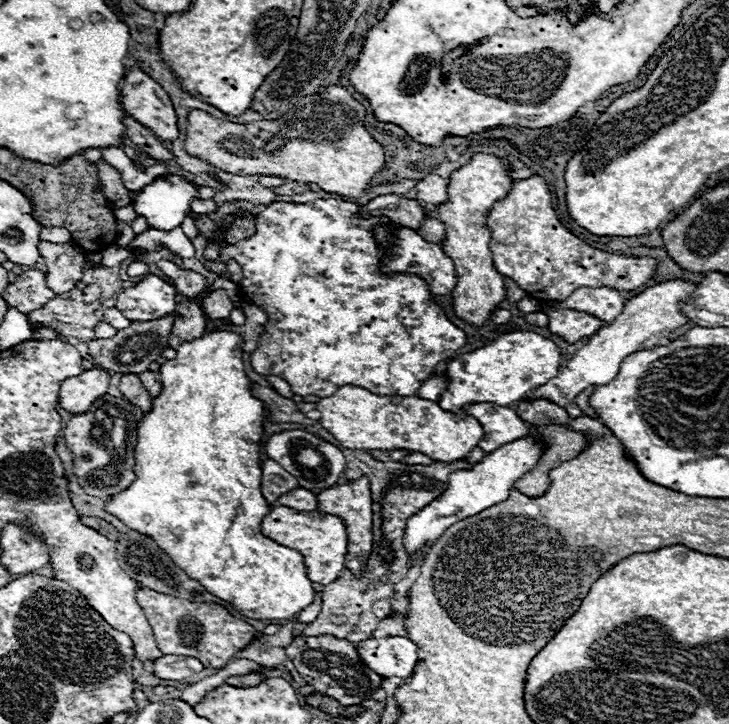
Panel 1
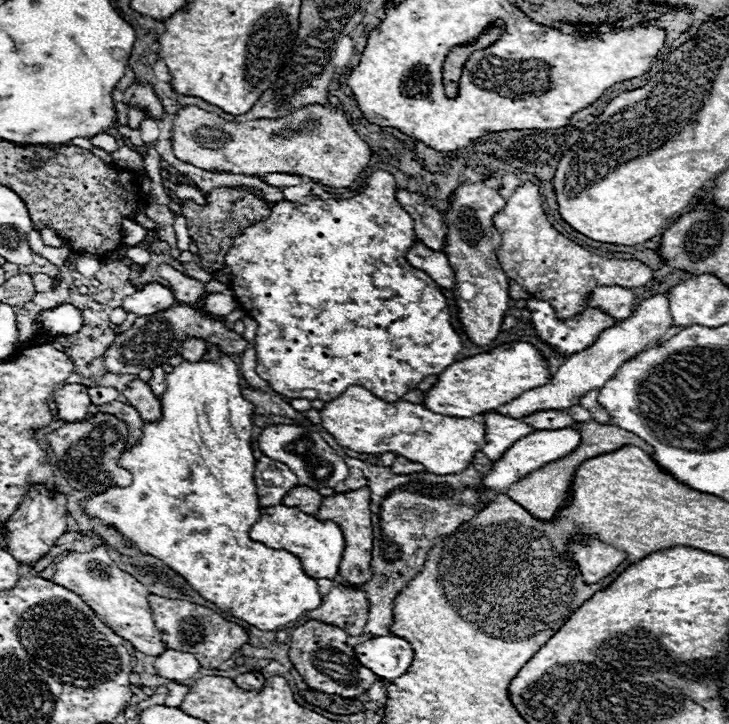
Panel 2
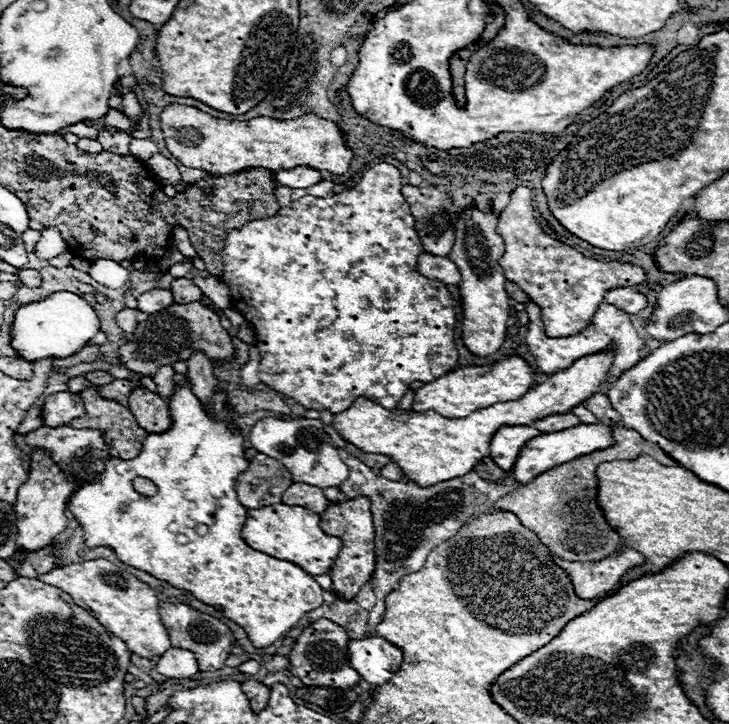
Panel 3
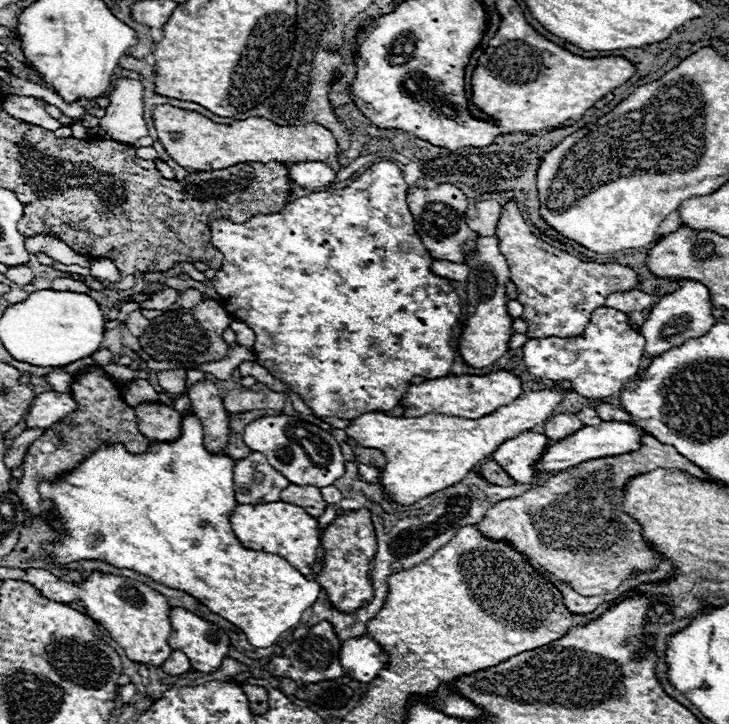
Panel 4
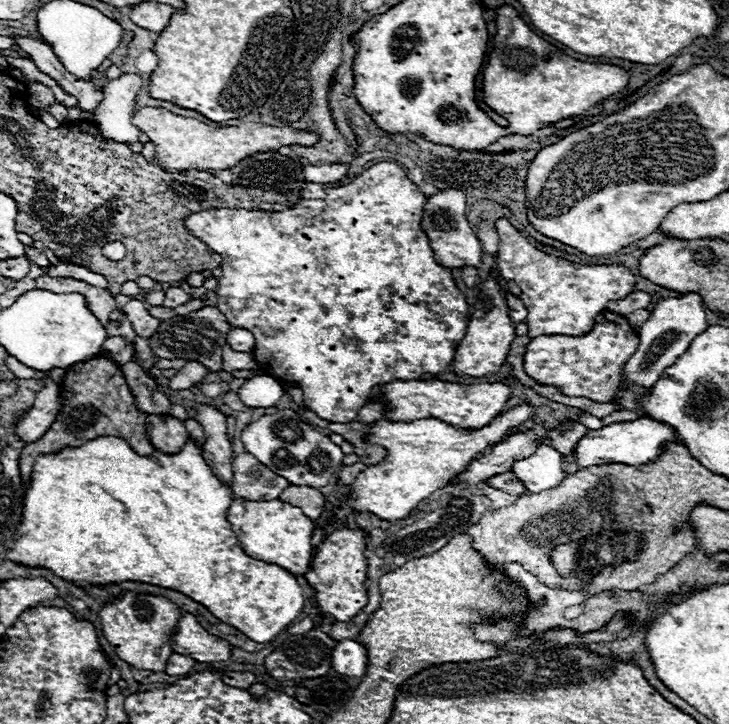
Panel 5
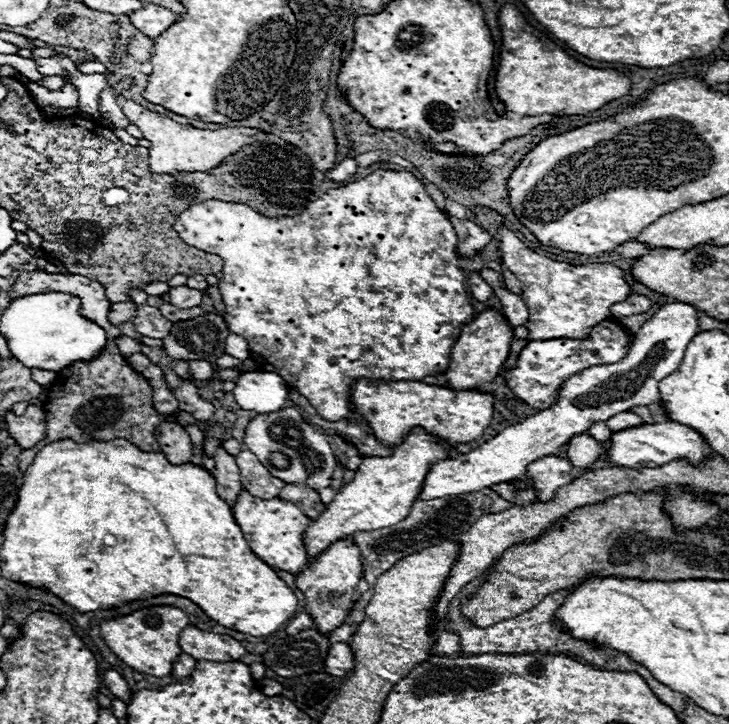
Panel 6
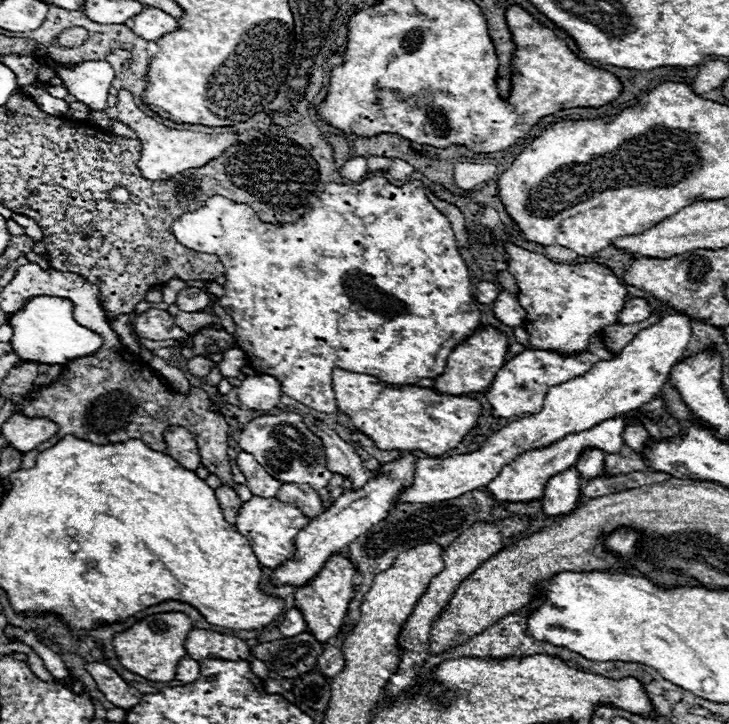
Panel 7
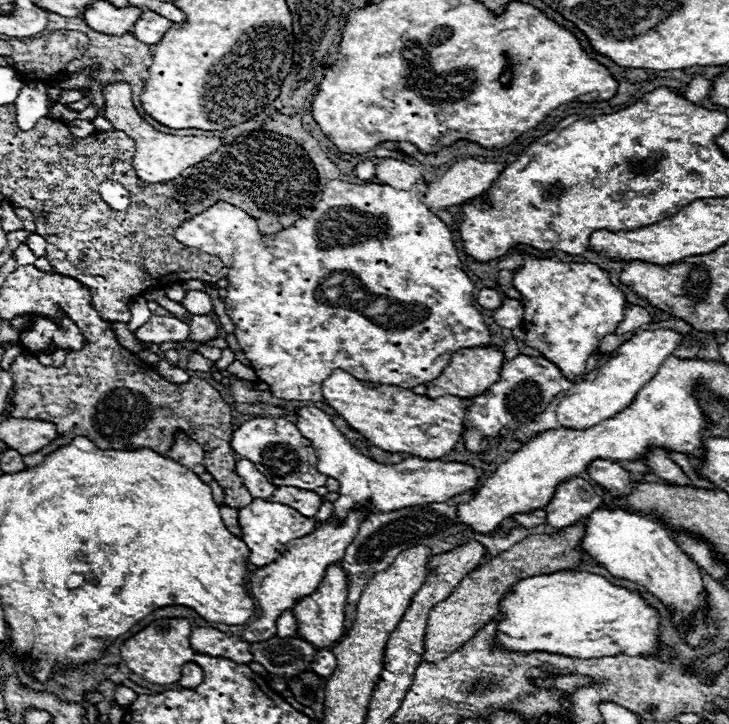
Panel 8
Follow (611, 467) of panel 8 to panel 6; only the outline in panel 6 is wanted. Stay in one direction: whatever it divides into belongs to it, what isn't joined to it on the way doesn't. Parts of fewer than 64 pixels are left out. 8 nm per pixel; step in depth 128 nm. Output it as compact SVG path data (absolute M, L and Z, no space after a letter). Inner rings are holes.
M580 434L580 436L572 436L572 440L568 440L568 444L564 446L566 458L576 466L576 468L588 468L592 462L596 462L604 448L600 446L600 442L592 440L592 436L588 434Z

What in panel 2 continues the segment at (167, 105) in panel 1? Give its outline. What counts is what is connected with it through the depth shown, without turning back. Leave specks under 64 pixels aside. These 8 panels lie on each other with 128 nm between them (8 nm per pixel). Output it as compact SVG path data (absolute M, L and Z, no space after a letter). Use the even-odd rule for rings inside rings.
M134 82L124 90L124 104L142 110L150 120L162 120L164 106L160 104L154 88L144 82Z

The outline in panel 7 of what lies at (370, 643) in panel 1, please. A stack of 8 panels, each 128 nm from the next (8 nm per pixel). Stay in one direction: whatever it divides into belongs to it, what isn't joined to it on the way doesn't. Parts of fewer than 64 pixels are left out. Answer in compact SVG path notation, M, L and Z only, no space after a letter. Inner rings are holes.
M334 646L326 648L324 654L318 658L318 670L328 678L338 676L344 670L344 666L346 666L344 654L340 648L334 648Z

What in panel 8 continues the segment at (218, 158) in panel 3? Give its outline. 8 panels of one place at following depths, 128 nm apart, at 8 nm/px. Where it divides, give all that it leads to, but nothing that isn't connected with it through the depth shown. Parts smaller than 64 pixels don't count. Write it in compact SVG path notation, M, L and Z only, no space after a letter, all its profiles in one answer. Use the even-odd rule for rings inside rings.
M116 82L104 88L104 118L108 118L116 130L126 132L136 142L132 166L136 170L136 176L148 184L164 184L174 180L178 174L182 174L182 170L206 160L224 144L218 136L174 136L154 130L134 108L132 90L126 82Z

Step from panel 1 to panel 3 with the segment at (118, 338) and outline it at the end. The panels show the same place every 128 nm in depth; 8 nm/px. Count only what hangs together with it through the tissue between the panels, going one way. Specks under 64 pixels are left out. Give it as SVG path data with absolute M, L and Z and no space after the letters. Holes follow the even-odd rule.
M198 302L172 304L156 314L150 314L148 320L138 322L136 332L132 334L132 340L126 340L120 346L118 364L126 366L132 372L154 376L154 372L160 366L186 360L194 350L202 350L208 358L214 358L214 360L226 360L234 356L230 334L222 328L220 316L216 312L212 312L210 308Z

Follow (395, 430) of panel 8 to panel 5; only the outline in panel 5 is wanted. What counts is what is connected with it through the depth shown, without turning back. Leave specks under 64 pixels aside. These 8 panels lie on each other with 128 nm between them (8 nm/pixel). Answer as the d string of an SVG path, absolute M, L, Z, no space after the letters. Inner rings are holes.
M396 380L382 388L376 388L386 398L386 420L392 422L412 422L420 418L438 418L456 428L482 428L490 424L504 410L510 388L502 382L482 382L482 384L456 384L444 380Z

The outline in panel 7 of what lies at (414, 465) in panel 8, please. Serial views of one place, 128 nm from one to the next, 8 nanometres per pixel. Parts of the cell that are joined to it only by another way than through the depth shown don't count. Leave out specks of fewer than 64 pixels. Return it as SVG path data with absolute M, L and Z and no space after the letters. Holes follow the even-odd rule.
M680 312L664 314L660 322L640 330L634 336L634 340L626 344L612 360L598 362L590 368L588 374L552 386L546 394L540 412L500 428L478 450L450 458L420 458L416 462L416 476L412 488L406 488L400 494L400 502L412 504L444 502L478 488L486 488L488 482L500 474L502 466L514 462L520 454L550 446L552 442L562 440L568 434L588 430L608 418L616 418L620 414L632 412L648 404L662 392L662 386L672 366L682 358L691 335L690 316ZM318 422L316 428L312 428L312 432L316 432L316 436L320 436L326 446L328 470L350 478L352 488L362 488L366 480L370 480L378 474L378 470L366 470L362 466L360 456L354 452L354 448L350 444L346 444L344 440L340 440L340 436L334 430L330 430L324 422Z

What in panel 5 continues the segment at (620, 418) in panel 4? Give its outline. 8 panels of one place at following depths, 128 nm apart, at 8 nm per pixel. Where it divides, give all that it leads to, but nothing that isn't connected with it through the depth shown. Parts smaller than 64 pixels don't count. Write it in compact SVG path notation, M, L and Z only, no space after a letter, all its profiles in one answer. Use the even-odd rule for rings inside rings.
M618 410L618 412L612 412L610 416L602 418L604 424L616 424L616 422L632 422L632 420L638 420L640 416L636 412L630 412L630 410Z

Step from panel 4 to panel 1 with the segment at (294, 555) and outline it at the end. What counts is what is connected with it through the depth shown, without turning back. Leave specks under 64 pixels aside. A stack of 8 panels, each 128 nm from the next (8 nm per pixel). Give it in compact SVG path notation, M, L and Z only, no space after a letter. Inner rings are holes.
M272 506L270 514L264 516L262 528L264 536L276 540L278 544L284 544L288 548L300 550L306 562L308 578L316 584L330 584L334 582L340 572L346 568L346 546L348 546L348 534L344 520L332 514L320 514L320 512L302 512L286 506Z

